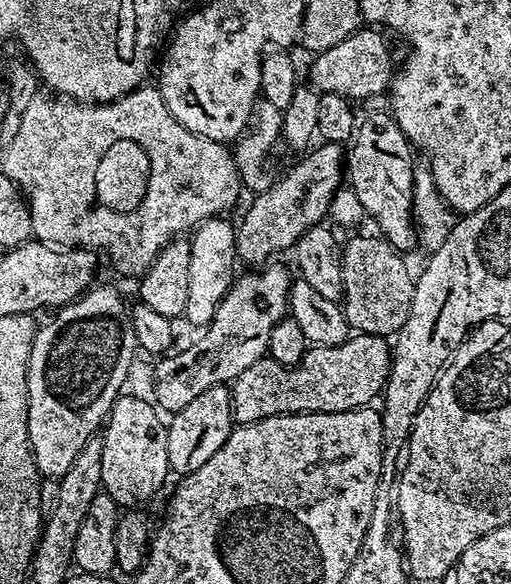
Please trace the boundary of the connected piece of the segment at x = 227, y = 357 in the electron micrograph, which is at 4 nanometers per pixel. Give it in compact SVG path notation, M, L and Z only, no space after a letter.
M267 264L254 272L247 272L251 274L244 278L243 275L236 277L213 320L200 333L203 335L180 354L172 353L156 361L159 363L151 374L149 398L164 415L175 414L209 388L234 382L237 375L245 372L245 368L259 362L268 353L273 330L288 317L287 297L293 281L285 267L275 265Z

